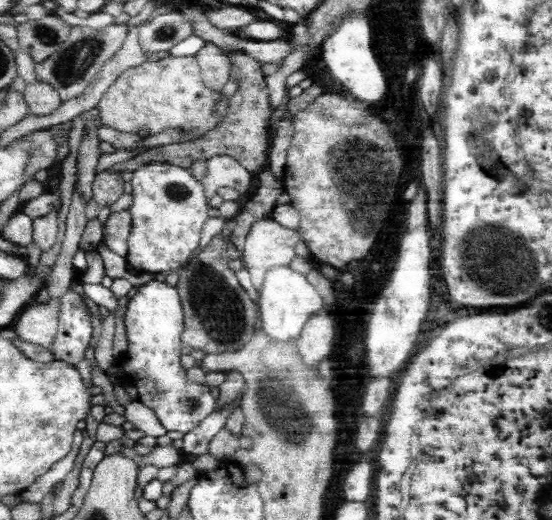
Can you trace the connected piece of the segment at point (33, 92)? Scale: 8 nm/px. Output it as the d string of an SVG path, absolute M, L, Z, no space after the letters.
M38 76L26 83L23 93L30 112L34 115L48 114L63 103L58 89Z

